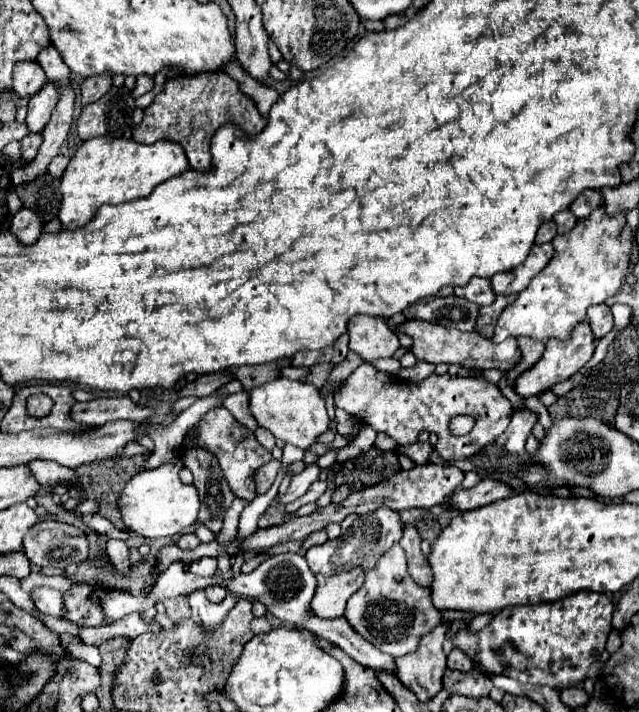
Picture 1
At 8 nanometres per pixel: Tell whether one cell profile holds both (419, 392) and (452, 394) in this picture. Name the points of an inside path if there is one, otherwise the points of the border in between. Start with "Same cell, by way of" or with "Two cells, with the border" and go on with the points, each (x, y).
Same cell, by way of (434, 395)

